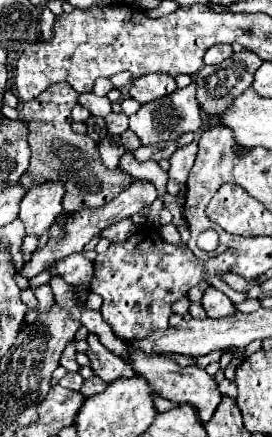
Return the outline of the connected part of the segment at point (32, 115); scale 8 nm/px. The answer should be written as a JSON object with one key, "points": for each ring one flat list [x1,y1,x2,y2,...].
{"points":[[57,83,39,93,33,101,21,103,23,121,29,127,29,147,31,147,31,165,21,175,23,191,33,189,35,185,61,181,65,185,63,195,63,211,75,213,83,207,101,207,129,183,129,175,117,169,117,173,109,173,101,165,97,143,89,135,77,135,71,129,71,109,77,105,77,91,67,83]]}

